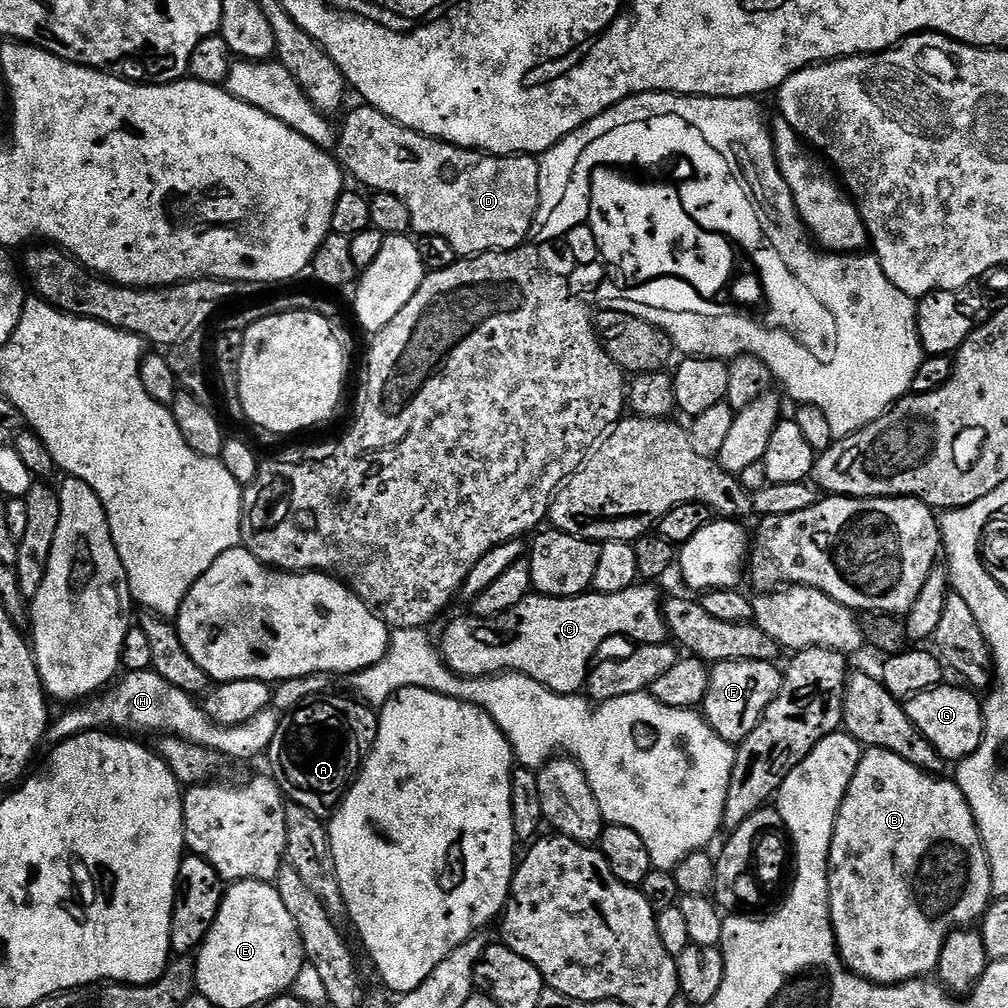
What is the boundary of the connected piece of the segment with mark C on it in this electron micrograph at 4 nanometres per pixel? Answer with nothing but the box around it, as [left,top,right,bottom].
[442,586,669,696]

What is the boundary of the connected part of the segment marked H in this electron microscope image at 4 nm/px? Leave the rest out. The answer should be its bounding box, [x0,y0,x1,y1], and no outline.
[47,672,282,760]

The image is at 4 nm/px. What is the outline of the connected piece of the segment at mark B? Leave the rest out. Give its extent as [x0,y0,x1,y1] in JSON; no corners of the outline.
[828,748,994,984]

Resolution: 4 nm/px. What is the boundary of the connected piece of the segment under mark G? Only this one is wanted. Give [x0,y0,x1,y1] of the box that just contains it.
[904,682,984,762]

